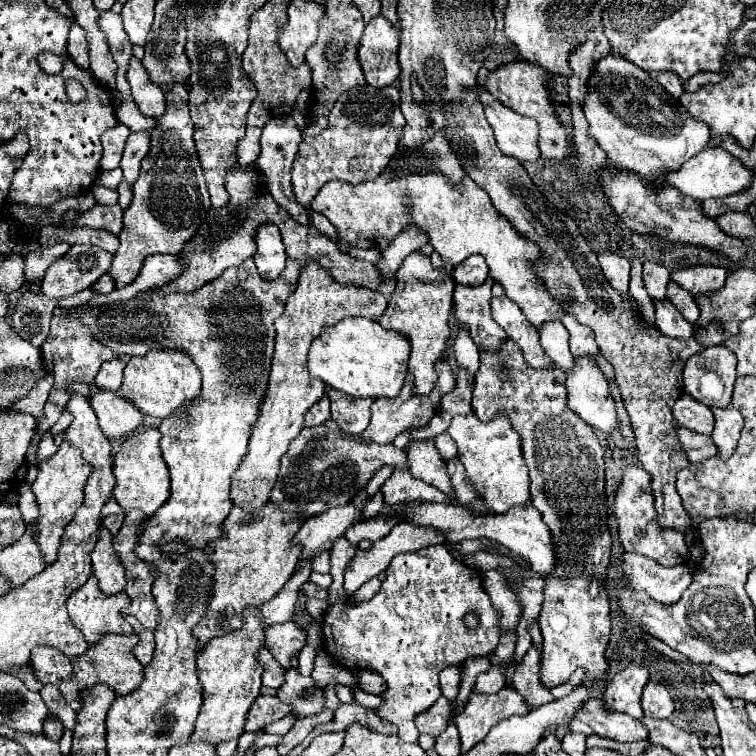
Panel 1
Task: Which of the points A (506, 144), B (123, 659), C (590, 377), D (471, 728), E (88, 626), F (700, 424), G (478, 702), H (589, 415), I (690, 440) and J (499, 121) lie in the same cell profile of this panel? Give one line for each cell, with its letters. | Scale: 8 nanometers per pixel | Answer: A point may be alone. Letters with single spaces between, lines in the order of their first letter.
A J
B
C H
D G
E
F
I

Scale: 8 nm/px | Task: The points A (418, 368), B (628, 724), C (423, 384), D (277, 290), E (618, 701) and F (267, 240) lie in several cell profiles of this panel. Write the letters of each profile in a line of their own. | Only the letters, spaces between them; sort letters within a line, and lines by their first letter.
A C
B
D
E
F

